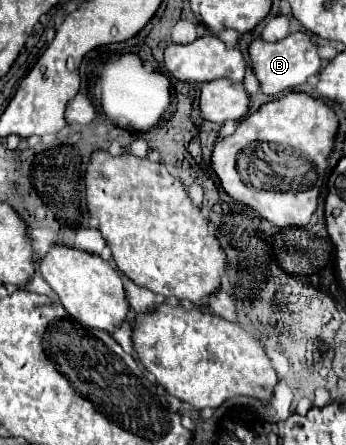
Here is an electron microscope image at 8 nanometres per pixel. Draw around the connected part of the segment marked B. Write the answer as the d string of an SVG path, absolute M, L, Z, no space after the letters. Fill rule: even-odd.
M292 33L282 41L268 43L264 39L254 39L250 45L250 59L254 73L260 81L260 89L266 95L278 95L282 91L292 91L308 81L308 77L318 75L322 69L322 57L318 55L318 45L306 33Z

